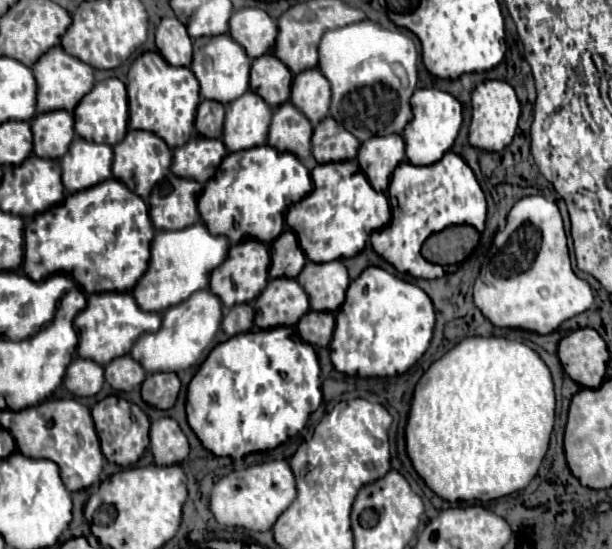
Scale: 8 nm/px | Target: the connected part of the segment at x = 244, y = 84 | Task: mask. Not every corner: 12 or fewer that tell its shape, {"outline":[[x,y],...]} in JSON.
{"outline":[[230,34],[194,40],[204,98],[250,90],[246,50]]}

